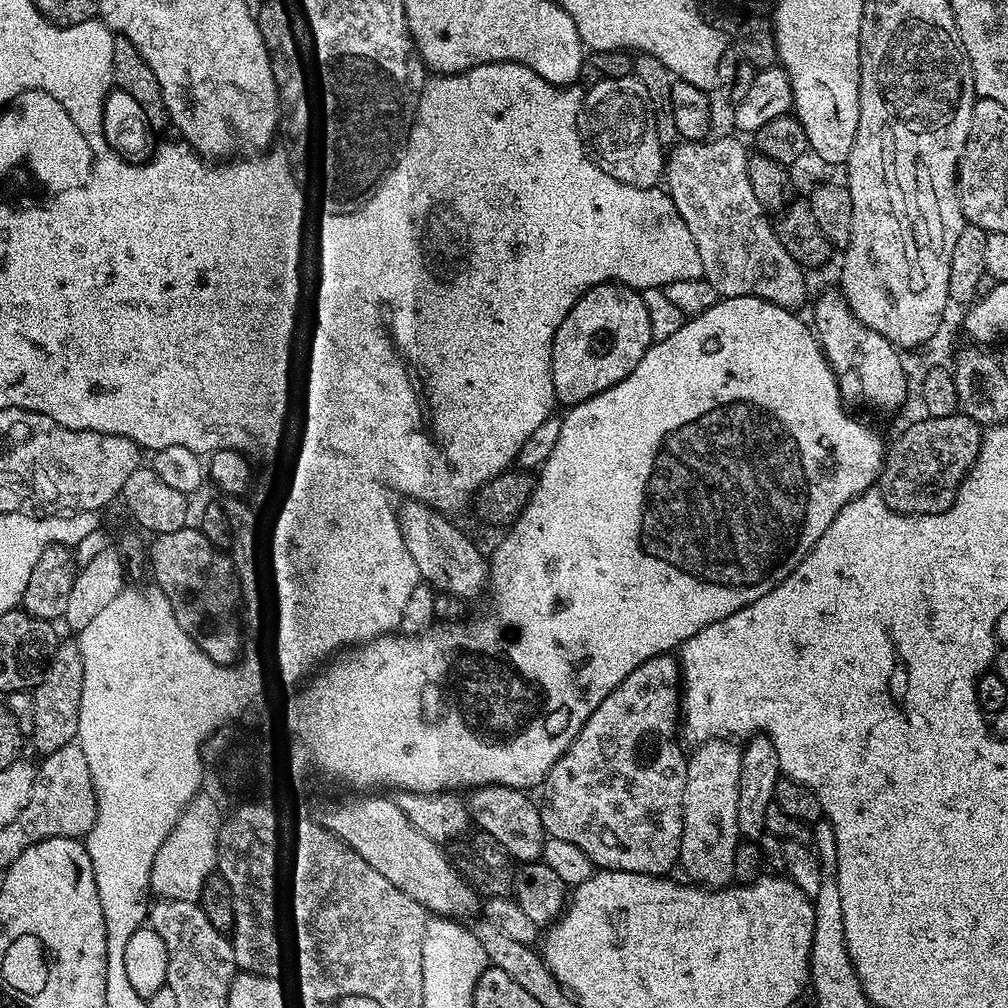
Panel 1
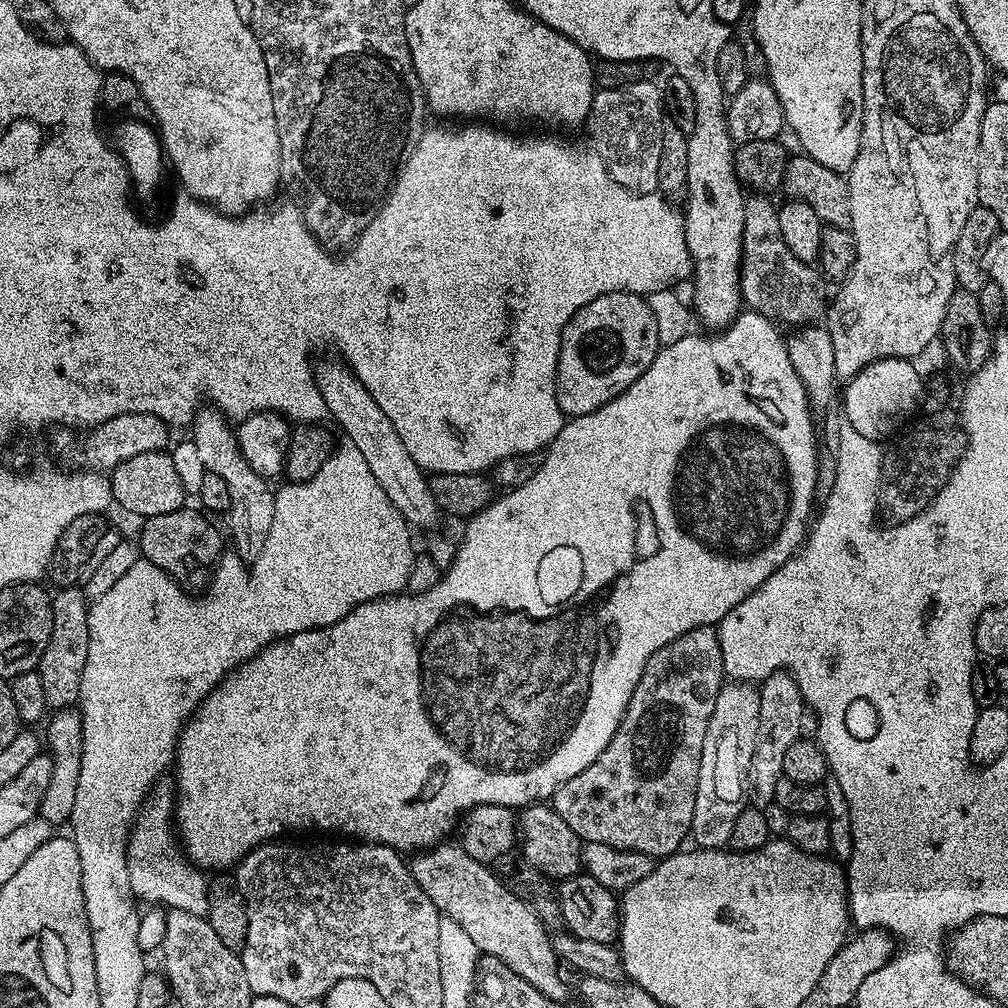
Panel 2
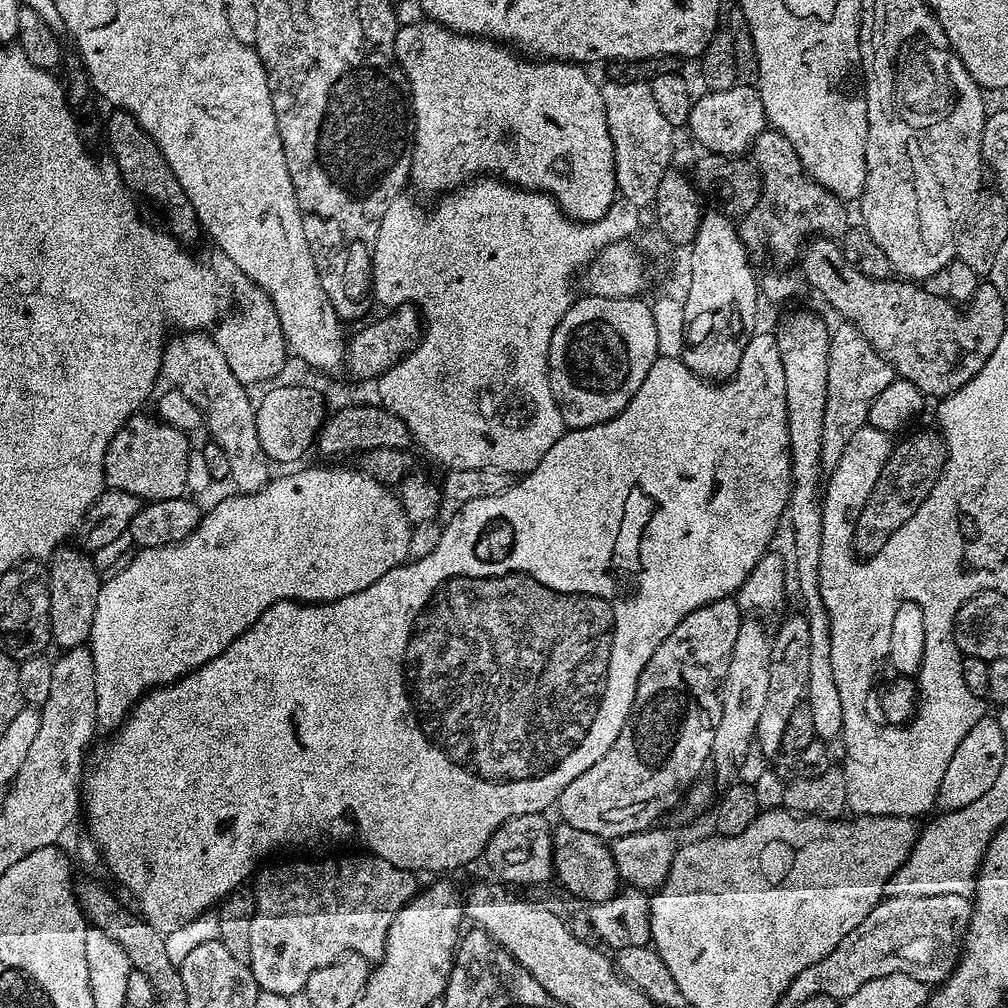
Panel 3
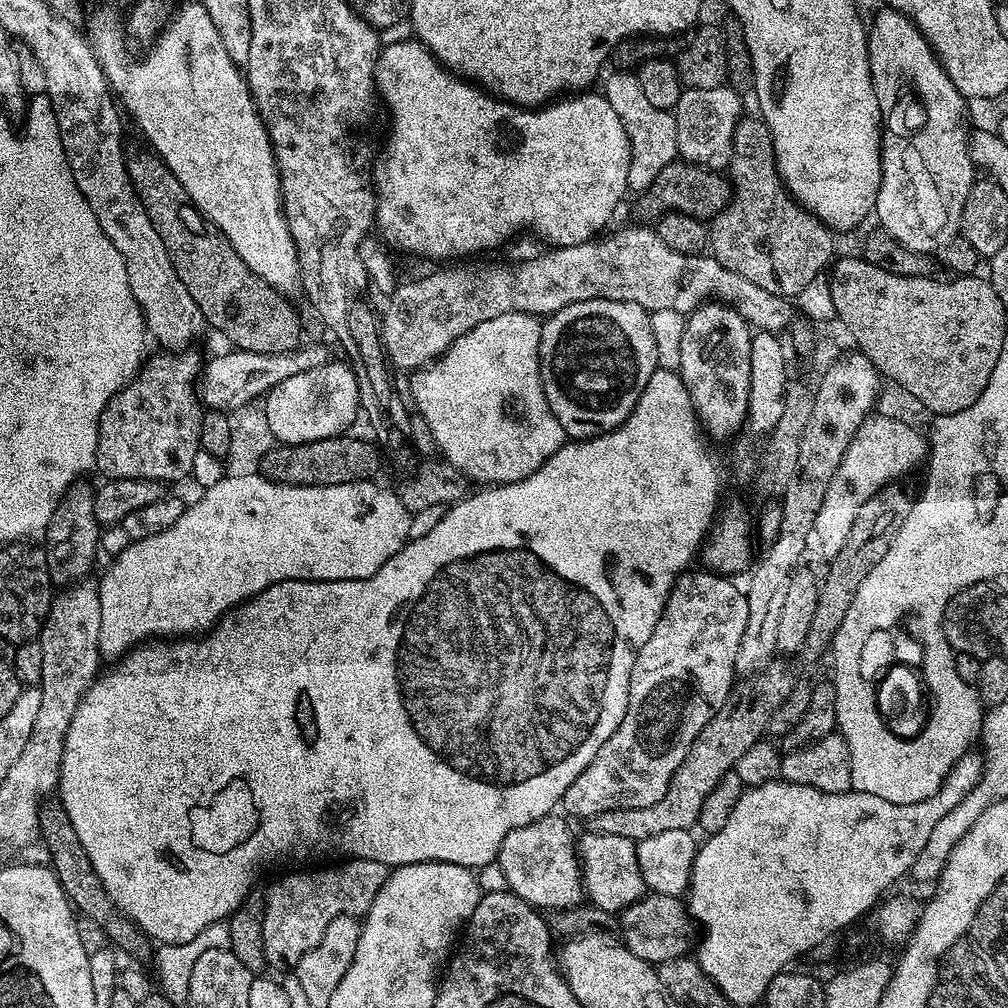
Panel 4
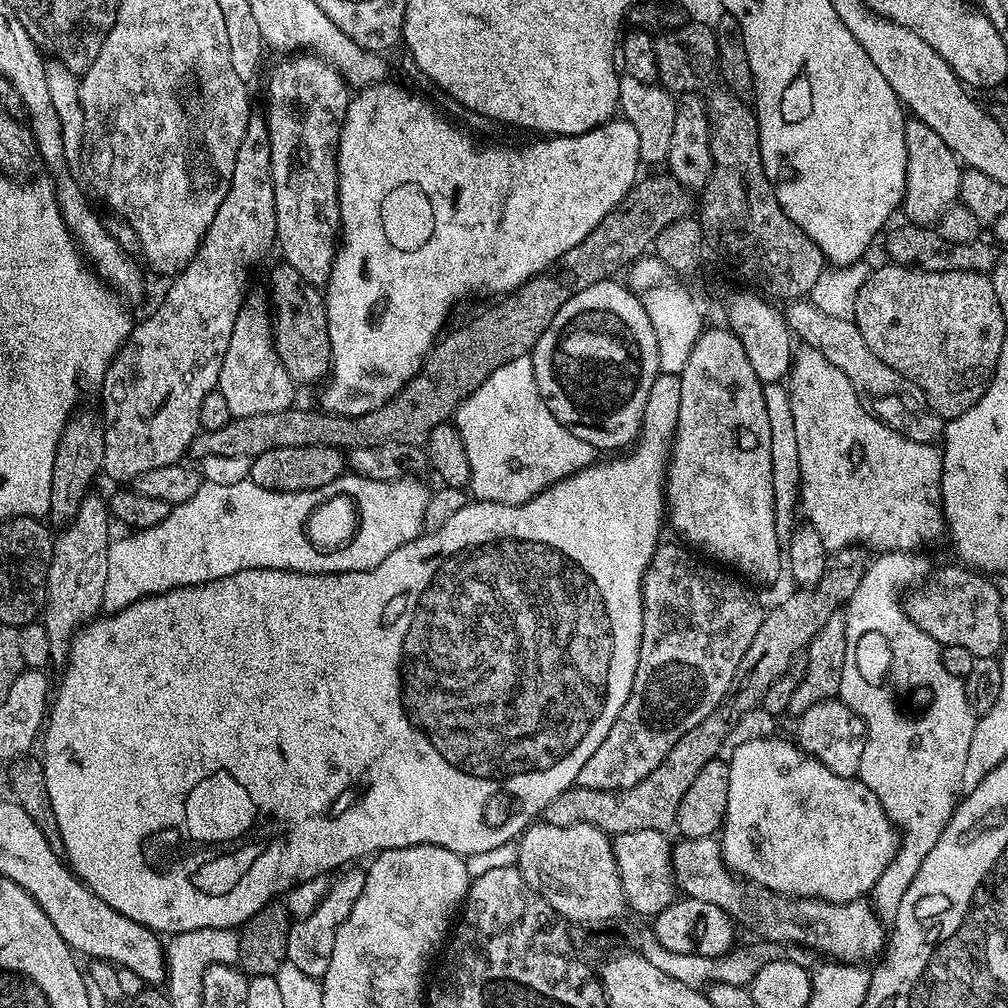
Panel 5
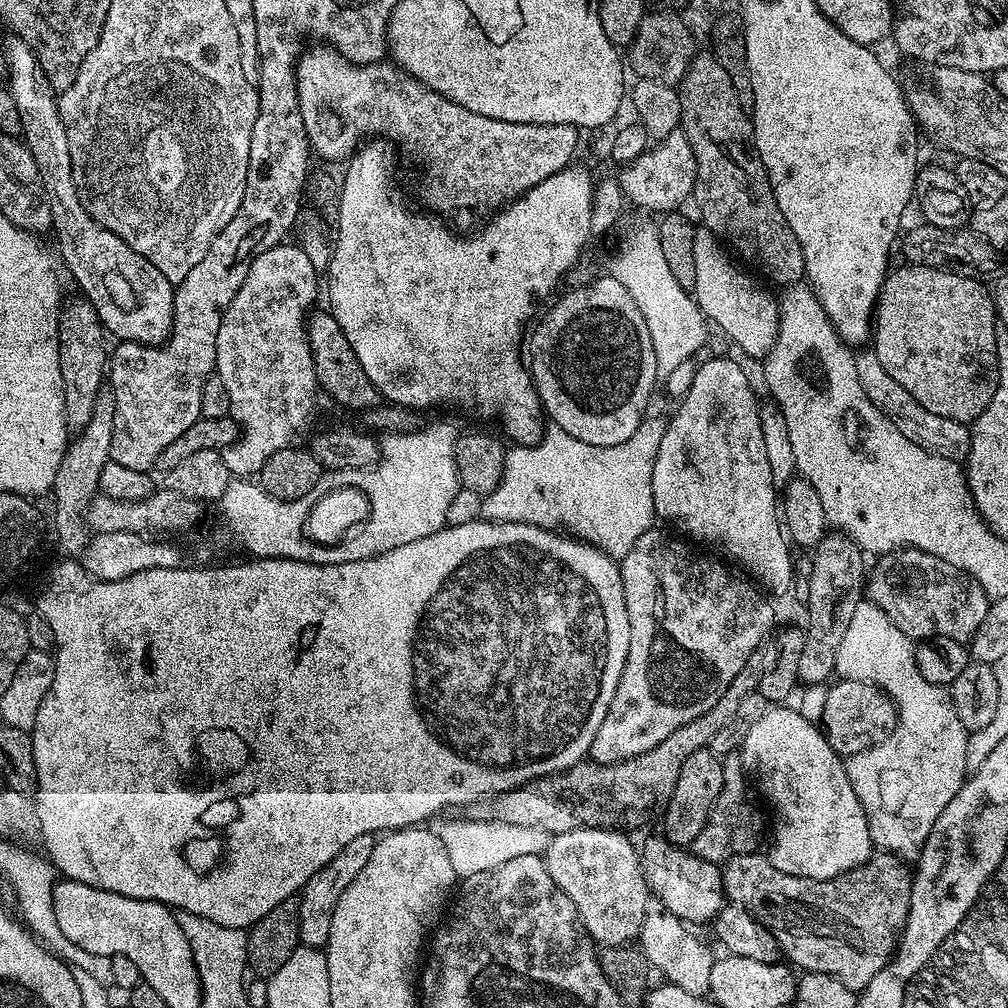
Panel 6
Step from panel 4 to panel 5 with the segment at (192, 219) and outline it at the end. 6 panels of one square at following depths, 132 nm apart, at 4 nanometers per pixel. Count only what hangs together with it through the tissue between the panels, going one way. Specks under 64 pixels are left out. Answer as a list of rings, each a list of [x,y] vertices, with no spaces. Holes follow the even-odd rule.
[[[283,262],[277,264],[277,268],[272,272],[271,307],[274,309],[272,344],[282,366],[286,366],[286,374],[290,374],[290,378],[296,381],[297,385],[316,383],[319,385],[329,375],[332,363],[325,297],[321,289],[306,282],[306,278],[298,274],[298,270]]]

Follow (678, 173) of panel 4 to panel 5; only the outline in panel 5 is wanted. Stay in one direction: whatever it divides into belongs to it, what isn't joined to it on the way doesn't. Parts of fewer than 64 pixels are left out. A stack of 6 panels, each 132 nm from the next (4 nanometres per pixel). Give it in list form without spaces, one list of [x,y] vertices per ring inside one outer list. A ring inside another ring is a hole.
[[[663,175],[648,176],[645,180],[644,177],[637,179],[636,185],[628,191],[628,197],[613,212],[606,214],[606,218],[602,218],[602,222],[598,222],[598,226],[594,226],[594,230],[590,230],[590,234],[586,234],[586,238],[582,242],[578,242],[578,246],[574,246],[574,250],[566,250],[566,254],[562,254],[562,258],[553,262],[545,272],[530,277],[515,292],[507,293],[501,299],[504,300],[501,304],[486,309],[477,320],[462,325],[457,332],[450,333],[451,331],[449,331],[424,359],[424,364],[418,375],[394,398],[390,398],[390,402],[378,406],[378,410],[370,410],[366,414],[357,416],[338,416],[335,412],[323,410],[311,412],[308,408],[293,406],[281,412],[238,416],[230,419],[226,422],[226,426],[221,426],[218,430],[201,430],[192,440],[191,455],[196,455],[197,461],[203,462],[211,456],[253,458],[265,454],[268,450],[274,450],[275,447],[320,446],[351,450],[366,446],[390,446],[391,444],[427,445],[432,431],[440,424],[449,423],[455,417],[462,401],[470,394],[474,394],[474,390],[478,390],[478,386],[482,386],[482,382],[486,382],[486,378],[490,378],[490,374],[494,374],[494,370],[498,370],[498,366],[506,366],[510,362],[514,362],[514,358],[522,358],[531,353],[538,338],[542,338],[542,334],[546,334],[546,326],[550,326],[550,322],[554,322],[554,314],[558,314],[558,310],[562,310],[562,306],[566,306],[566,302],[570,298],[574,298],[574,294],[582,294],[582,290],[586,290],[586,286],[594,286],[598,282],[623,273],[635,260],[640,259],[655,245],[658,234],[662,234],[662,230],[666,230],[666,226],[670,226],[670,222],[678,222],[683,216],[689,215],[693,211],[694,200],[693,197],[692,200],[688,197],[691,196],[689,189],[682,187],[672,175]]]

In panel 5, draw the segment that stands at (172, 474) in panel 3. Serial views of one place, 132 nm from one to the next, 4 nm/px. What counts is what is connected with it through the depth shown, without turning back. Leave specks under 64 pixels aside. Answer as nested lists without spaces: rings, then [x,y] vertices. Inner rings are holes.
[[[253,115],[248,121],[248,129],[242,138],[242,146],[236,155],[234,170],[230,187],[222,206],[218,206],[218,214],[214,214],[214,222],[204,235],[204,241],[196,252],[196,256],[184,268],[184,271],[175,273],[172,285],[168,288],[168,293],[164,296],[164,301],[153,310],[152,316],[148,316],[144,321],[137,323],[133,327],[132,333],[125,340],[124,345],[118,350],[118,354],[112,359],[111,366],[106,370],[102,381],[104,388],[104,412],[102,411],[102,421],[105,432],[105,456],[103,464],[103,475],[108,475],[112,480],[135,481],[137,476],[146,474],[146,470],[158,470],[158,466],[170,466],[171,464],[183,461],[186,453],[191,449],[192,440],[200,433],[199,411],[202,407],[202,400],[206,394],[217,391],[220,383],[220,371],[222,370],[222,358],[226,358],[226,346],[230,346],[230,334],[234,334],[234,322],[238,318],[241,308],[246,303],[244,291],[248,288],[248,275],[252,272],[252,267],[267,254],[277,243],[276,238],[276,206],[274,204],[274,186],[272,185],[272,167],[270,166],[270,138],[268,137],[268,121],[263,115]]]

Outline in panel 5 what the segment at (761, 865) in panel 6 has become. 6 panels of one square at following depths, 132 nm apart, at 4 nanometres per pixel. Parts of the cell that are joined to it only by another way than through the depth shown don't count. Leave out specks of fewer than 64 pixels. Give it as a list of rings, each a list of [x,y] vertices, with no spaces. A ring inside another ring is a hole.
[[[707,836],[706,838],[690,838],[689,840],[680,838],[677,839],[675,843],[672,844],[672,873],[676,875],[676,883],[678,885],[679,891],[683,893],[684,896],[693,896],[698,898],[702,902],[714,902],[714,906],[718,906],[722,910],[726,910],[729,916],[732,917],[733,921],[741,922],[744,920],[744,924],[749,928],[750,931],[756,932],[757,937],[766,940],[780,940],[782,943],[796,943],[804,945],[804,947],[809,948],[812,952],[816,954],[821,954],[825,952],[825,957],[831,958],[836,962],[843,962],[846,964],[860,964],[861,962],[868,962],[868,960],[873,956],[873,958],[879,957],[883,953],[886,947],[886,924],[876,915],[876,909],[873,905],[869,903],[867,899],[861,898],[858,900],[851,900],[845,904],[830,904],[827,900],[822,900],[819,898],[793,898],[790,896],[782,896],[779,892],[772,892],[769,888],[758,888],[754,884],[745,883],[743,879],[734,878],[733,873],[728,871],[727,866],[724,864],[724,856],[720,852],[720,841],[719,839]]]

